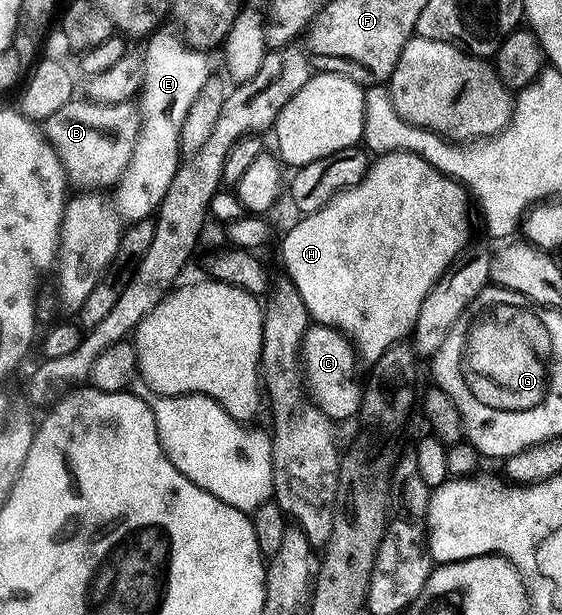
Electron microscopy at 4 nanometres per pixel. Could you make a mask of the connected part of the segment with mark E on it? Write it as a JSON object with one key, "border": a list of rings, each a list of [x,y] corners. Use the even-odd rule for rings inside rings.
{"border":[[[164,31],[153,32],[147,37],[145,44],[148,45],[142,48],[139,128],[129,164],[110,196],[116,215],[124,222],[151,217],[159,209],[162,198],[166,198],[166,190],[170,190],[170,182],[174,182],[174,174],[182,159],[180,131],[186,110],[190,108],[190,102],[194,102],[198,90],[210,79],[208,60],[204,57],[207,55],[201,49],[193,48],[175,31]]]}

